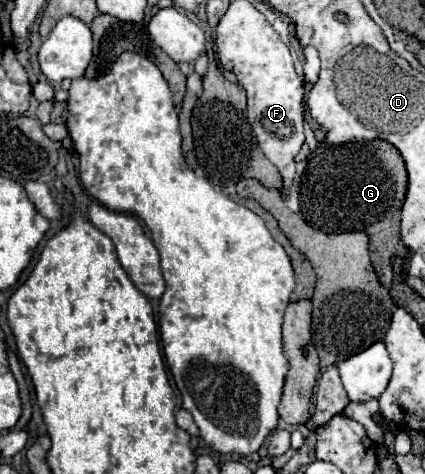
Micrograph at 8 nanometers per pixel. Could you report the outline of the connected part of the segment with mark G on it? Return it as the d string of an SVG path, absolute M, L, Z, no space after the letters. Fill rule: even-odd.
M368 140L368 142L352 142L344 146L330 146L326 142L318 142L318 148L310 152L308 166L300 178L300 212L304 220L324 232L348 232L348 230L364 230L370 236L372 248L372 266L378 274L378 280L384 286L392 282L392 264L390 258L394 254L396 244L400 242L400 210L404 204L408 186L408 174L404 166L404 158L386 140Z

